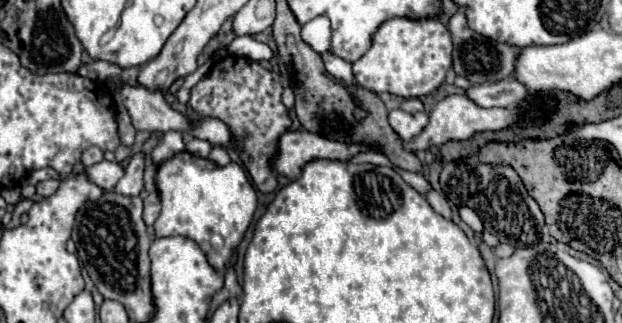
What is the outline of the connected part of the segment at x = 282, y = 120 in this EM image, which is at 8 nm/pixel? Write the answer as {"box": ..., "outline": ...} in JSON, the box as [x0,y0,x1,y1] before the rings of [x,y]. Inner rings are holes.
{"box":[190,56,292,194],"outline":[[[224,56],[214,64],[210,74],[192,88],[192,98],[190,98],[190,106],[200,116],[220,118],[232,128],[234,136],[242,146],[240,158],[246,164],[246,170],[252,176],[254,186],[264,194],[276,190],[278,186],[270,160],[276,154],[278,136],[286,132],[292,124],[282,104],[282,90],[284,88],[280,82],[280,74],[266,70],[264,66],[260,66],[260,62],[254,62],[250,58]],[[272,76],[274,76],[274,90],[272,90]]]}

